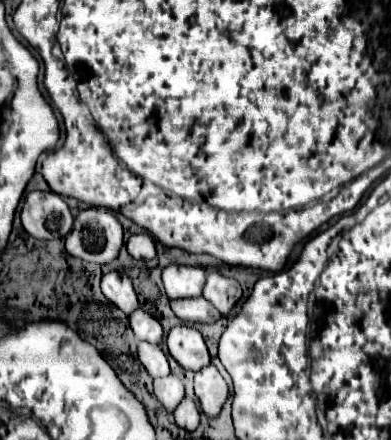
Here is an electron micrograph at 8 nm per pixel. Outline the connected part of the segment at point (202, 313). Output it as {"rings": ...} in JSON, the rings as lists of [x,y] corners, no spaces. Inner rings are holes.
{"rings":[[[203,296],[199,298],[183,298],[183,300],[171,300],[171,308],[173,312],[185,320],[185,322],[215,322],[217,318],[221,318],[221,314],[217,312],[217,308],[213,308],[213,304],[209,304]]]}

